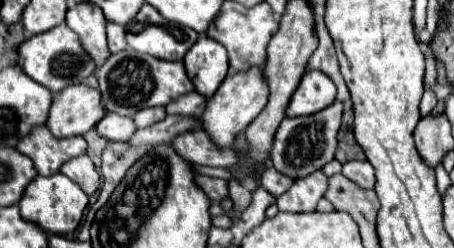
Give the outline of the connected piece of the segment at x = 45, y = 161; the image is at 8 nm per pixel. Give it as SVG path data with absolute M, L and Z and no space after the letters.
M37 126L33 132L29 132L29 136L19 140L17 150L33 160L35 170L41 176L51 176L57 174L67 160L85 154L87 142L83 136L59 140L49 132L47 126Z

